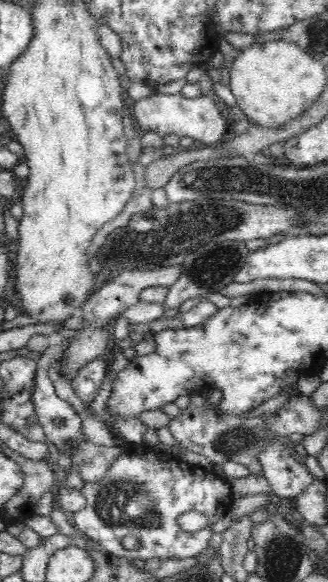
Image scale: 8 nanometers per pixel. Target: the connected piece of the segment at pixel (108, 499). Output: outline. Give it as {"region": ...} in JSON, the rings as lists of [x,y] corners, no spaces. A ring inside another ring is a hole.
{"region":[[[125,444],[120,449],[122,454],[114,460],[101,481],[84,482],[81,491],[86,497],[86,506],[70,515],[77,532],[110,555],[124,557],[137,563],[143,563],[148,558],[154,557],[158,557],[162,561],[172,558],[180,560],[198,557],[204,553],[214,532],[209,527],[195,533],[184,532],[178,525],[178,516],[184,512],[196,510],[206,516],[210,525],[214,525],[222,518],[223,514],[226,514],[234,500],[231,497],[230,483],[224,476],[219,476],[212,470],[192,465],[183,458],[162,458],[158,456],[157,451],[150,444]],[[126,536],[134,536],[140,540],[140,548],[132,552],[124,548],[122,539]]]}

